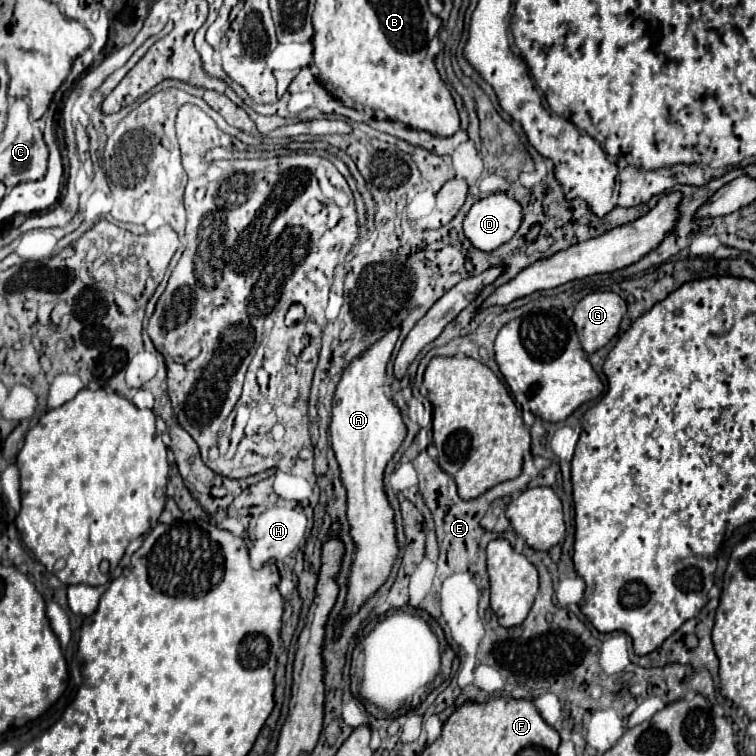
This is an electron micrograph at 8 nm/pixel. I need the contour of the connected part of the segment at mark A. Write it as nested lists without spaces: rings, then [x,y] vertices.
[[[400,327],[390,329],[382,339],[370,345],[360,357],[356,357],[342,373],[332,401],[330,439],[336,453],[342,483],[348,493],[348,521],[350,535],[356,541],[356,557],[348,577],[348,597],[344,617],[356,613],[368,597],[388,579],[394,565],[398,543],[394,529],[394,511],[388,505],[382,487],[382,475],[386,463],[406,437],[406,425],[398,405],[386,395],[386,365],[394,351]]]

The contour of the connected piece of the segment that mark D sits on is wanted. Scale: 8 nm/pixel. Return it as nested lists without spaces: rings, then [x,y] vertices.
[[[494,193],[472,205],[464,219],[464,233],[480,251],[494,251],[508,243],[522,225],[522,207],[506,193]]]

